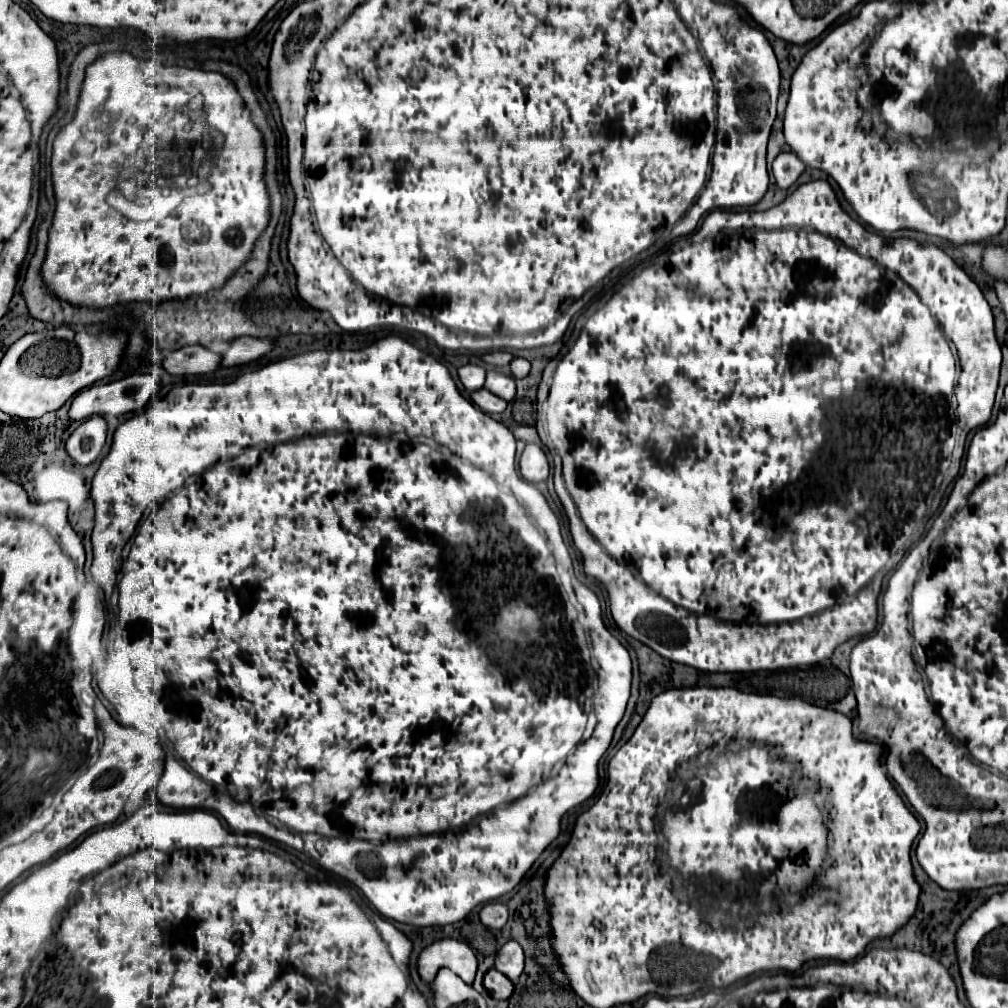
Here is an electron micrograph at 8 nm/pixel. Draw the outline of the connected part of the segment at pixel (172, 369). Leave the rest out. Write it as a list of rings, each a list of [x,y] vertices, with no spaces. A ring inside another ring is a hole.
[[[185,346],[163,358],[163,368],[169,374],[209,374],[221,368],[221,356],[205,346]]]

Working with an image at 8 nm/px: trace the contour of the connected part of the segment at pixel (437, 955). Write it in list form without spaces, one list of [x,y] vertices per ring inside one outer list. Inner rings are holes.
[[[439,940],[419,954],[419,976],[431,984],[441,968],[449,968],[465,984],[473,984],[477,972],[477,958],[473,950],[459,940]]]

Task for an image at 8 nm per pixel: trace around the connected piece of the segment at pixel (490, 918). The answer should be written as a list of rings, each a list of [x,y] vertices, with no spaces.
[[[491,902],[485,904],[479,912],[479,920],[487,926],[487,928],[503,928],[507,922],[507,906],[501,902]]]

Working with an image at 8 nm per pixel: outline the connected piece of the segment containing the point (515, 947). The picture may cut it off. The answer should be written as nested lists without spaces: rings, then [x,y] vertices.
[[[507,942],[495,956],[495,968],[505,974],[511,982],[515,982],[523,972],[523,950],[517,942]]]

